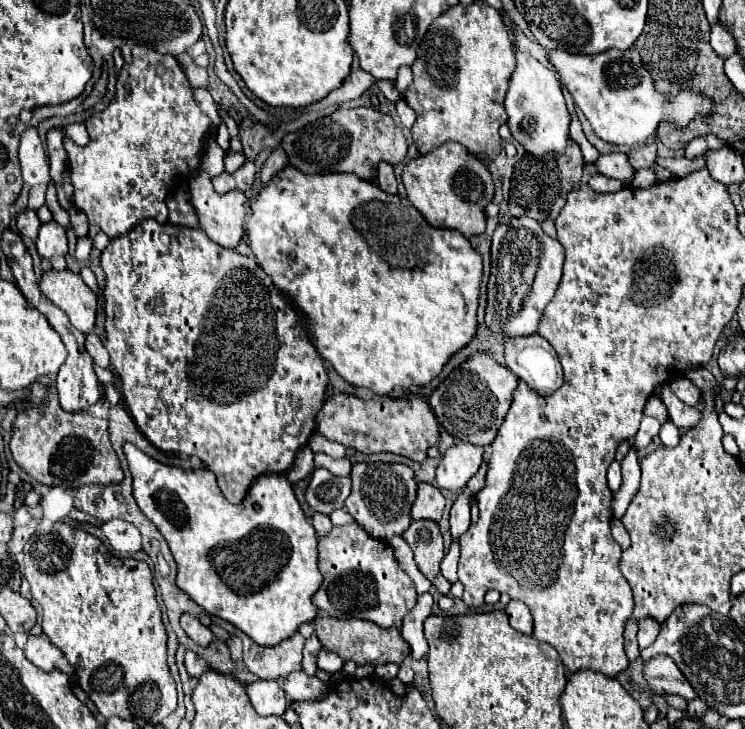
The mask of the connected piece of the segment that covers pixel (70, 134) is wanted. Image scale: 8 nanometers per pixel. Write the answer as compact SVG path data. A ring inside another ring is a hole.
M72 123L72 125L66 125L66 127L64 127L64 137L72 139L76 145L86 145L86 143L90 141L84 123Z

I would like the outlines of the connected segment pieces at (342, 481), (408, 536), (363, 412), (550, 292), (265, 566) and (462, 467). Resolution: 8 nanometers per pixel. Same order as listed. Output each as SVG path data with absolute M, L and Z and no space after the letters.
M316 469L306 489L306 501L312 511L330 515L334 509L342 509L350 495L350 477L336 477L326 469Z
M412 521L410 527L404 531L404 539L414 551L414 559L420 571L430 580L432 585L446 595L450 591L451 583L442 577L440 565L444 557L442 535L436 521Z
M338 393L324 403L316 417L316 431L326 439L338 441L344 447L352 447L360 453L396 453L404 455L410 461L424 461L426 449L438 443L440 425L430 413L424 397L410 399L366 399L362 401L356 395Z
M530 217L500 221L492 235L492 273L488 283L486 325L492 333L532 335L538 329L544 307L552 301L564 265L564 247L548 237Z
M124 445L130 473L134 479L134 499L140 511L156 525L170 545L178 563L178 587L196 601L204 611L216 615L242 629L258 645L278 645L292 637L302 623L314 621L318 615L312 595L322 585L318 569L318 535L296 501L294 487L284 475L262 475L246 495L242 505L226 501L216 485L216 477L208 469L184 471L164 465L134 445Z
M456 443L450 447L438 469L436 469L436 483L438 487L450 489L450 491L462 491L470 477L476 475L484 459L484 447L472 445L472 443Z

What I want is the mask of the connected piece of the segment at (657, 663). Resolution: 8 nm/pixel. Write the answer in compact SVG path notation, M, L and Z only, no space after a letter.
M666 655L652 657L650 661L644 661L644 679L648 687L656 695L680 695L686 701L692 701L696 697L692 685L686 681L682 671L670 661Z

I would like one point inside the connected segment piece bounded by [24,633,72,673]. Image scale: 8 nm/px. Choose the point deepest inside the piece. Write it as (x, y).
(39, 650)

